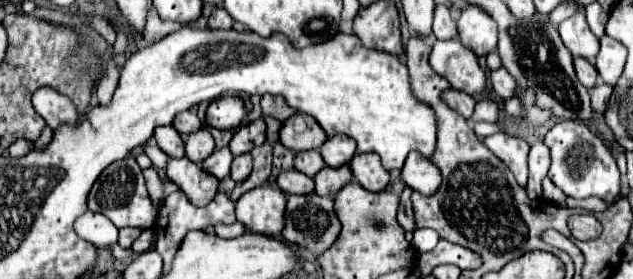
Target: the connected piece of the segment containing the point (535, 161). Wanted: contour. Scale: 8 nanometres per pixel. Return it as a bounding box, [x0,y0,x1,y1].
[527,142,549,198]

